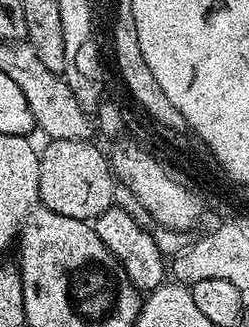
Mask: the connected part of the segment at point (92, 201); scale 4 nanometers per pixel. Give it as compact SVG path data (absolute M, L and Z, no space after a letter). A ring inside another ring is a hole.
M55 139L48 143L45 151L40 151L39 196L41 204L51 212L89 222L114 205L115 175L110 159L92 144L86 139Z

